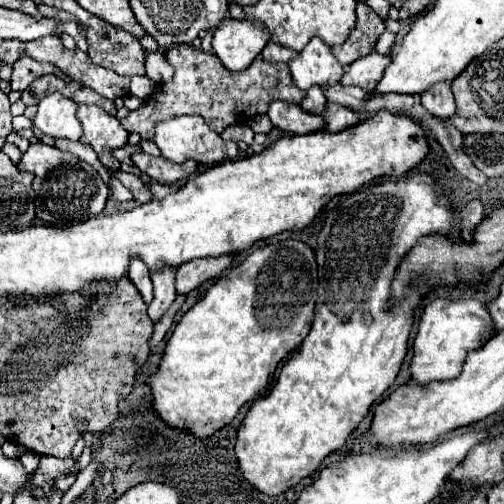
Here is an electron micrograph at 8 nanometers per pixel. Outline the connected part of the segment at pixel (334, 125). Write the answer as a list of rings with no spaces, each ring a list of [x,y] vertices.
[[[327,105],[323,117],[325,117],[325,131],[341,131],[359,121],[359,115],[343,105]]]

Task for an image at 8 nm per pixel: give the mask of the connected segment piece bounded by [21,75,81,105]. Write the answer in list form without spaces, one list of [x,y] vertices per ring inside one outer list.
[[[43,75],[41,79],[35,79],[35,81],[23,91],[21,101],[23,101],[25,105],[37,105],[39,99],[43,99],[45,95],[55,93],[55,91],[59,91],[61,95],[73,99],[73,95],[75,95],[75,91],[77,91],[79,87],[81,87],[79,81],[65,83],[65,81],[59,79],[57,75]]]

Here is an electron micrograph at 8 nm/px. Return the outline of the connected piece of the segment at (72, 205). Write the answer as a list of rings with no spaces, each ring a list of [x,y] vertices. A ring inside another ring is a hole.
[[[41,141],[33,143],[21,157],[21,169],[35,175],[35,213],[41,221],[53,227],[69,227],[79,221],[87,221],[103,211],[107,201],[107,185],[101,181],[97,171],[91,165],[83,165],[75,155],[57,151],[57,147],[49,147]]]

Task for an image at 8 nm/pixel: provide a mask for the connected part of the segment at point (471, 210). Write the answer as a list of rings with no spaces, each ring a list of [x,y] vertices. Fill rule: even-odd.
[[[473,199],[473,201],[469,201],[465,207],[463,207],[463,211],[461,211],[461,219],[463,219],[463,239],[465,241],[469,241],[471,239],[471,235],[473,235],[473,229],[481,223],[481,219],[485,217],[485,211],[481,211],[483,209],[483,205],[481,205],[481,201],[479,199]]]

